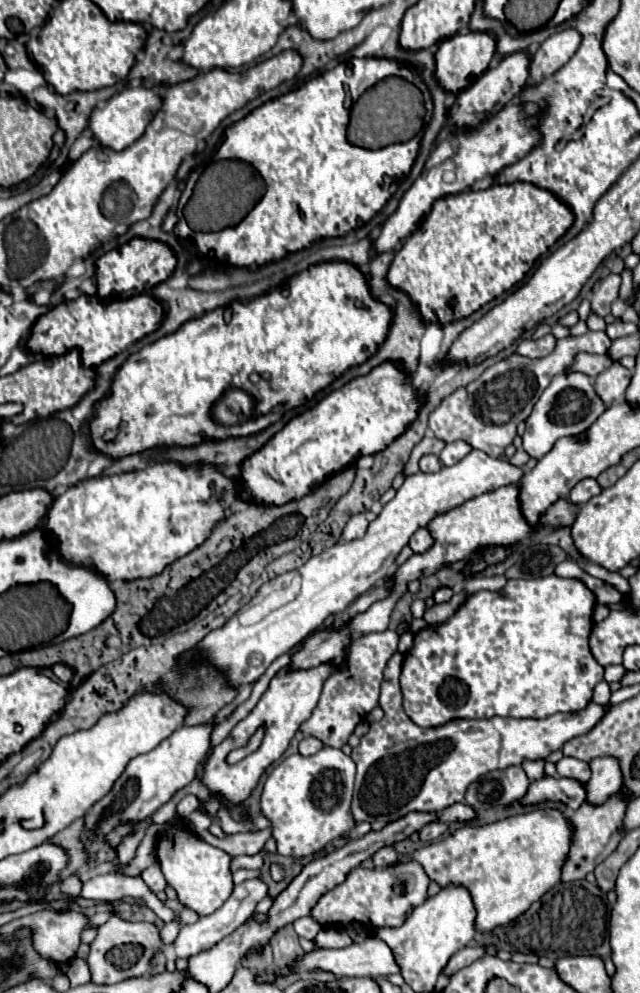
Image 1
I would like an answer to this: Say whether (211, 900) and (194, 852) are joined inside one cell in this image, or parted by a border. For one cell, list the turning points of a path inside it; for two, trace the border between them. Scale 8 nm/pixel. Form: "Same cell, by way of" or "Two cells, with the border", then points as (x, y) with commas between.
Same cell, by way of (192, 859)

